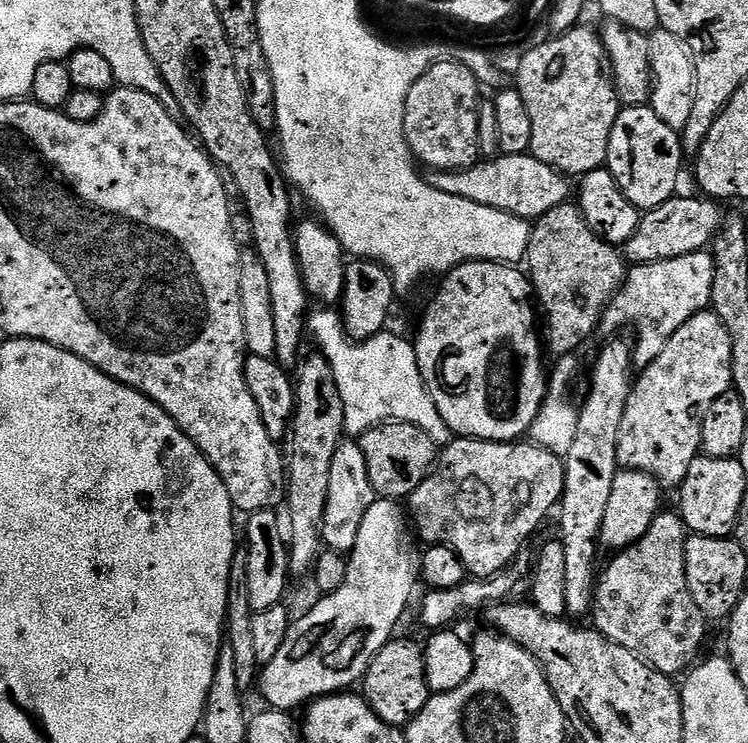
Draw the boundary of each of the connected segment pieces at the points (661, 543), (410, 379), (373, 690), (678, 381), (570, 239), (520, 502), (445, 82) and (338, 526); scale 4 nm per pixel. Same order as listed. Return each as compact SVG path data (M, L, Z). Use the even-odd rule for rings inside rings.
M661 511L654 518L650 530L646 530L646 534L642 534L636 544L615 553L605 568L603 565L594 593L594 624L601 634L626 650L642 654L643 659L653 668L669 678L676 678L676 675L679 677L701 655L700 647L704 644L704 635L708 632L707 626L709 627L702 610L698 610L694 598L690 598L690 590L686 586L688 538L689 533L679 515L675 511Z
M313 311L306 328L311 335L312 332L316 335L319 355L326 357L330 370L334 370L334 382L338 382L338 390L342 394L349 437L359 438L380 424L399 422L418 425L437 442L449 439L446 422L442 422L442 414L438 414L438 406L434 406L418 370L416 346L411 339L403 340L392 330L385 330L374 338L357 342L348 337L343 319L328 312Z
M393 638L370 662L362 681L362 695L382 722L406 726L426 706L429 698L424 649L412 640Z
M705 310L699 312L694 318L690 318L679 330L672 335L666 342L666 346L662 350L662 354L658 354L658 358L654 358L654 362L650 362L650 366L646 366L635 377L632 393L626 402L626 414L622 414L622 426L618 430L618 458L617 465L620 468L629 468L630 470L638 470L645 472L659 482L661 489L672 490L679 489L682 481L686 478L686 470L690 470L690 462L694 462L696 457L701 455L702 449L702 422L706 418L706 410L710 410L710 406L714 406L714 402L718 402L718 398L729 395L732 388L732 343L730 342L730 334L726 330L726 326L722 322L722 318L718 318L715 312Z
M572 202L559 204L553 210L534 221L532 237L528 243L526 257L527 275L533 293L538 294L538 304L542 309L542 316L548 319L548 332L543 333L542 340L553 357L573 355L579 344L584 344L592 335L597 335L600 321L604 318L604 310L608 307L613 296L624 287L626 275L626 261L621 249L615 244L608 244L584 220L579 205Z
M456 438L447 445L448 449L439 453L436 467L432 470L432 475L427 476L414 490L411 496L407 497L406 508L410 513L411 523L414 525L414 532L425 545L445 544L450 546L460 555L462 562L466 566L469 577L487 578L497 576L506 568L511 568L516 563L520 552L524 548L524 543L535 534L540 528L540 523L548 516L548 511L555 509L560 503L560 495L564 493L564 461L561 457L555 456L549 448L539 448L537 444L531 442L505 442L503 440L474 440L471 438Z
M455 58L437 60L422 78L418 78L418 82L414 82L414 86L410 86L404 107L404 137L413 157L425 169L457 172L473 168L481 159L478 142L480 91L480 81Z
M345 439L338 450L334 450L334 463L330 465L330 494L326 494L323 543L333 552L351 553L354 542L358 542L358 526L362 526L366 510L370 510L377 498L370 482L370 470L366 470L366 454L362 454L355 439Z

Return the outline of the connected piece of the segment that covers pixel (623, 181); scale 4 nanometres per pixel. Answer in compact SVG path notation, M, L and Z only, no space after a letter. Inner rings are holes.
M650 106L621 107L614 130L610 130L606 167L610 174L614 174L614 182L618 182L622 194L630 198L635 208L657 208L677 195L676 183L680 180L680 167L684 159L686 153L681 133L666 126L666 122L662 122Z

